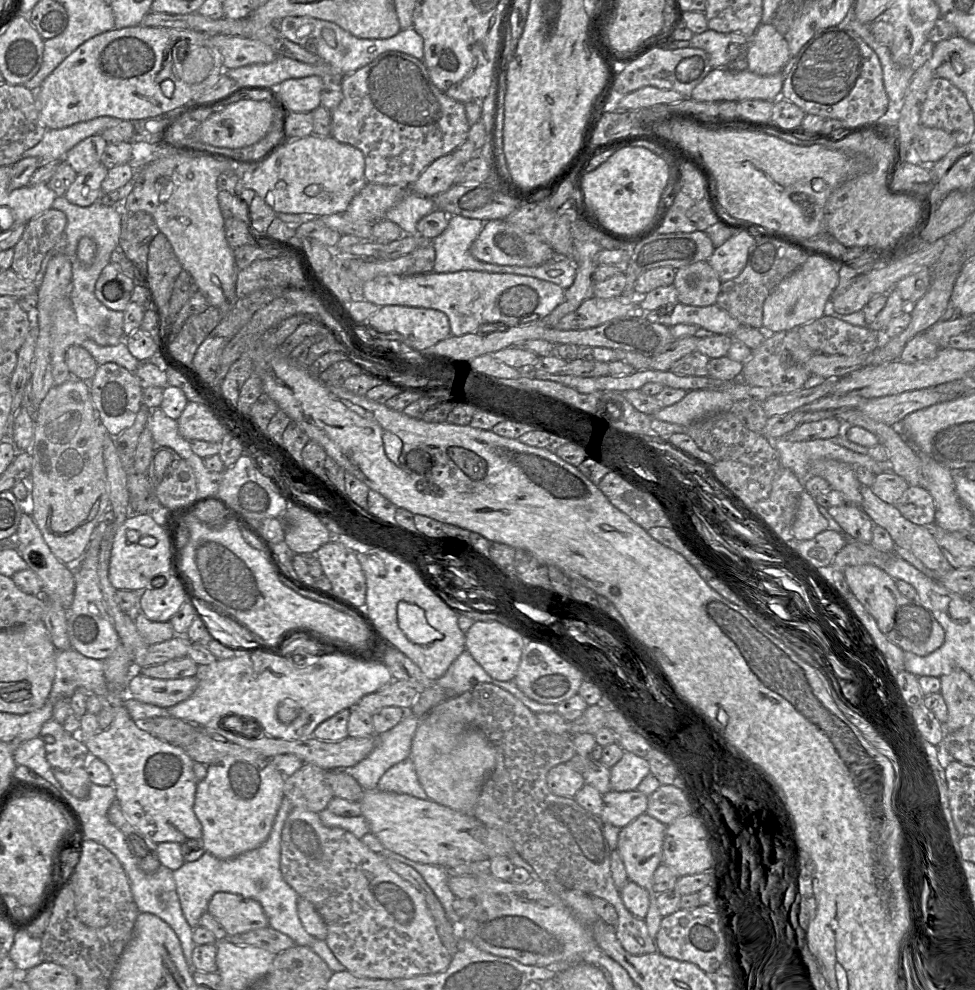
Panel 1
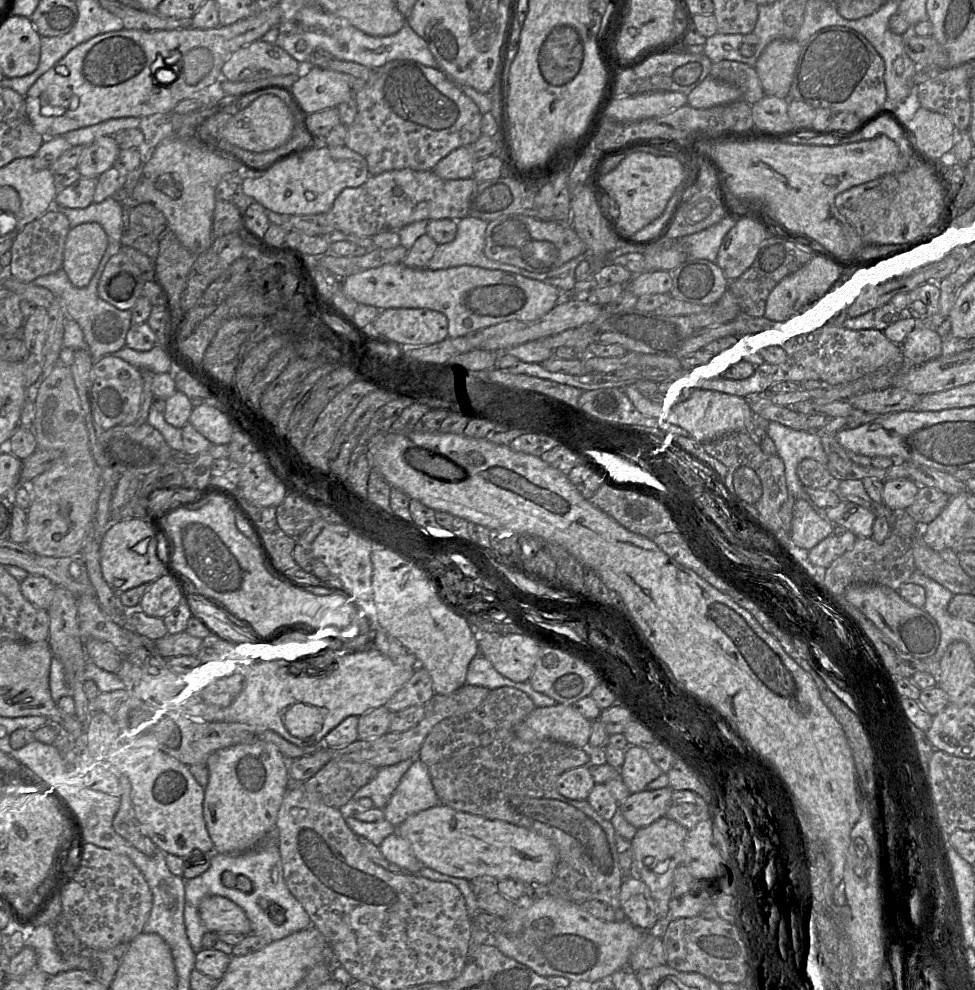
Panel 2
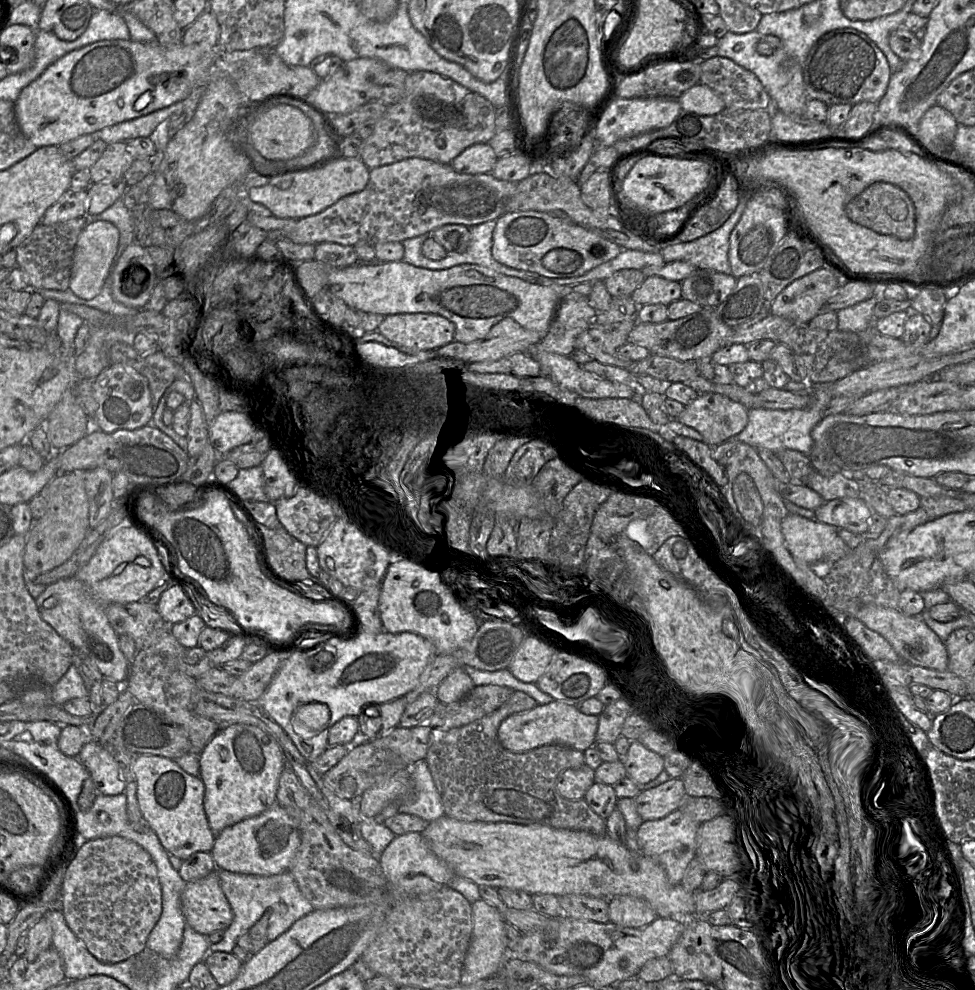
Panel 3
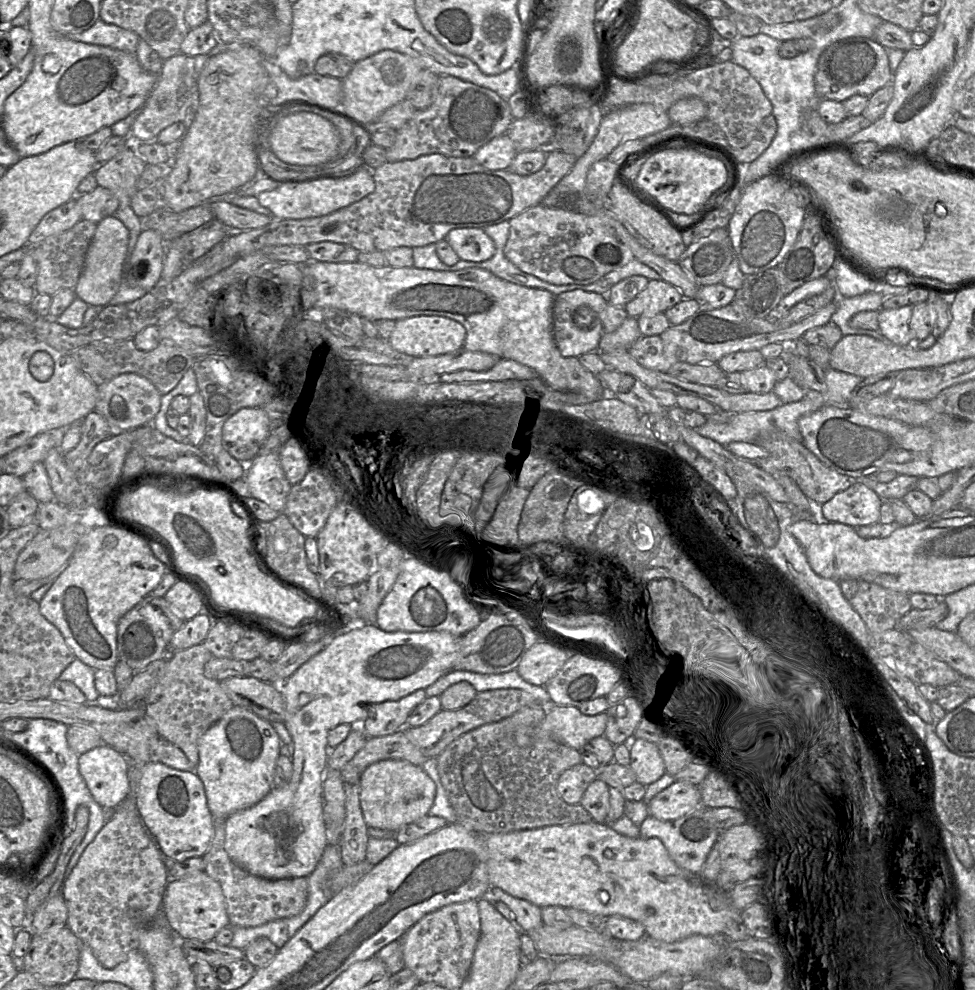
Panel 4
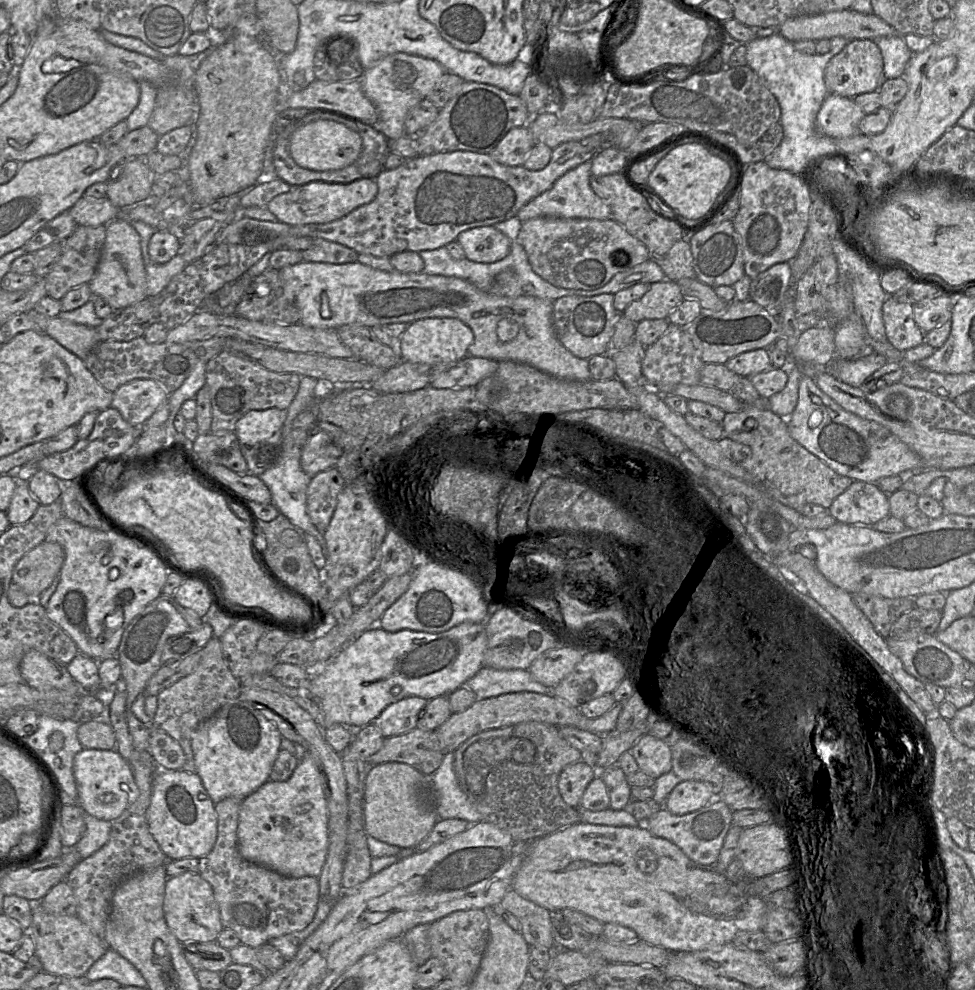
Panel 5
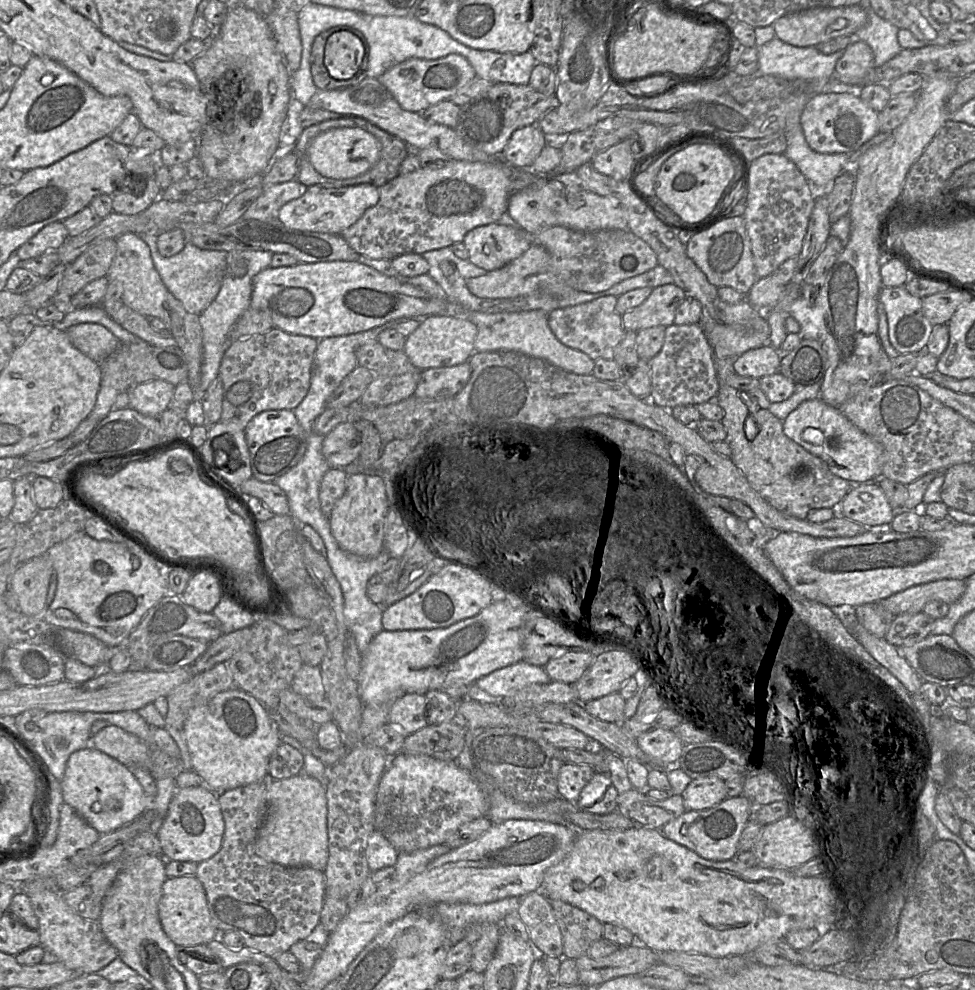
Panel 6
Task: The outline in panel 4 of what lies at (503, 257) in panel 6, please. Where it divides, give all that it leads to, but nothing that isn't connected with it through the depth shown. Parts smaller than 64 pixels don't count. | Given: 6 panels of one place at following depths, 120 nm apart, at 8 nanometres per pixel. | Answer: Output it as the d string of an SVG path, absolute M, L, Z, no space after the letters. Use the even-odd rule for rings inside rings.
M457 228L448 232L446 242L460 260L483 262L495 253L495 244L481 228Z

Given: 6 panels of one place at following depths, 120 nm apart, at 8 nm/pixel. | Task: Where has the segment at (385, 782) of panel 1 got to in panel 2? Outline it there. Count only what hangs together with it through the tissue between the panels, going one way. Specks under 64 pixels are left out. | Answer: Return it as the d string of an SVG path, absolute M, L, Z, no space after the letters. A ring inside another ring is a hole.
M414 760L402 776L384 811L384 821L394 828L409 816L440 805L429 771L420 760Z

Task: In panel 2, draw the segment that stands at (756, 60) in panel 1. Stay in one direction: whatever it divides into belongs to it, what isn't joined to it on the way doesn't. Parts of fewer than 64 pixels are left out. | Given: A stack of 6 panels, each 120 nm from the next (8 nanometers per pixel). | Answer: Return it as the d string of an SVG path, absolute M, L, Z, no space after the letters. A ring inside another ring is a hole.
M775 39L763 49L754 69L765 95L788 99L800 51L801 45L789 39Z

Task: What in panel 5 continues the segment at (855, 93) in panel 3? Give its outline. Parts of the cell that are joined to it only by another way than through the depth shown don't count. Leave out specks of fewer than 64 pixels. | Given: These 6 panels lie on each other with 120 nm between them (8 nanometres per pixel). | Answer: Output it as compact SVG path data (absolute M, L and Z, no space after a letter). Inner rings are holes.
M870 39L850 40L827 64L824 72L828 93L854 98L863 93L878 91L883 75L883 57L879 47Z

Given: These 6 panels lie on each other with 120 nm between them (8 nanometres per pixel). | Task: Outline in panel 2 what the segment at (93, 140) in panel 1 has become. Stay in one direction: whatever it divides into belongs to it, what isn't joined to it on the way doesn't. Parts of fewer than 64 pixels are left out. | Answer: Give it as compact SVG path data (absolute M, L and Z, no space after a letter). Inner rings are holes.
M102 136L85 146L76 168L83 177L98 178L114 166L119 152L114 136Z

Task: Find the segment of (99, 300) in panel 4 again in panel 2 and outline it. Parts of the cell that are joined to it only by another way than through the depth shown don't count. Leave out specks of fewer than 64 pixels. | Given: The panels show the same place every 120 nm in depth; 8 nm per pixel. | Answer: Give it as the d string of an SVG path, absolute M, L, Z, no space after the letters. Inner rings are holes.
M95 222L83 223L69 231L62 268L77 288L86 287L95 274L108 247L108 237Z

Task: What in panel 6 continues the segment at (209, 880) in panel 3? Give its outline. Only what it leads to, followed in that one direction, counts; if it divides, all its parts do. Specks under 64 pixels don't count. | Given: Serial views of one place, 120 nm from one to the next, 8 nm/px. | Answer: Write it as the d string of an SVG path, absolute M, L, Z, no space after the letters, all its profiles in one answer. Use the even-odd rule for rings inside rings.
M196 876L167 877L162 885L158 915L163 930L177 946L207 944L219 937L210 915L205 890Z

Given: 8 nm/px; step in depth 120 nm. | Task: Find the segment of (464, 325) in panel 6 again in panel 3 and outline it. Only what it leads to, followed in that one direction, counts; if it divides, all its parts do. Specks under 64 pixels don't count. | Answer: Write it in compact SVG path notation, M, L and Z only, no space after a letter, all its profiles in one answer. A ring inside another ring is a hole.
M404 313L385 316L378 327L388 340L404 348L408 354L416 354L425 350L448 348L454 341L455 325L443 316L431 313Z

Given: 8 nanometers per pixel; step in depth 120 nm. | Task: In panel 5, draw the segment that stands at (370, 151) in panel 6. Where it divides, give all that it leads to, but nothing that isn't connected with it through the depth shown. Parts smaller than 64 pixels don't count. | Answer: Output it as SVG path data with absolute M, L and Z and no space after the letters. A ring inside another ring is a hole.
M330 119L313 120L297 128L290 136L289 152L297 165L316 172L334 171L351 165L362 150L358 132Z

